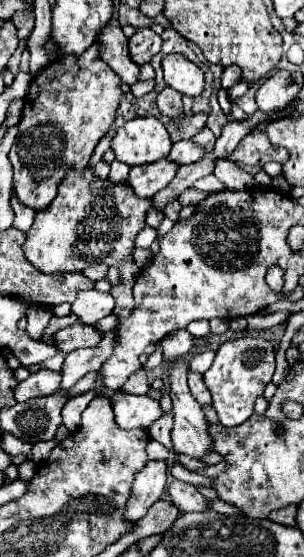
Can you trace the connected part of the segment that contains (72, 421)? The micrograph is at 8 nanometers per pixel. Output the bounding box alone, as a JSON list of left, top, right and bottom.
[62,372,102,430]

